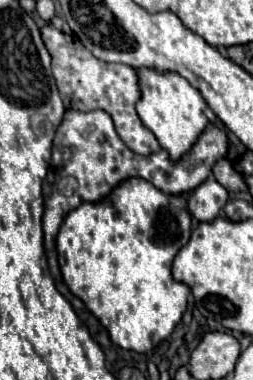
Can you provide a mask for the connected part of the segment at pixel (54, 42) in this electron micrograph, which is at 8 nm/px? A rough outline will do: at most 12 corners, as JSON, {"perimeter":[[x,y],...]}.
{"perimeter":[[41,28],[67,110],[101,108],[143,156],[161,150],[135,104],[139,76]]}

